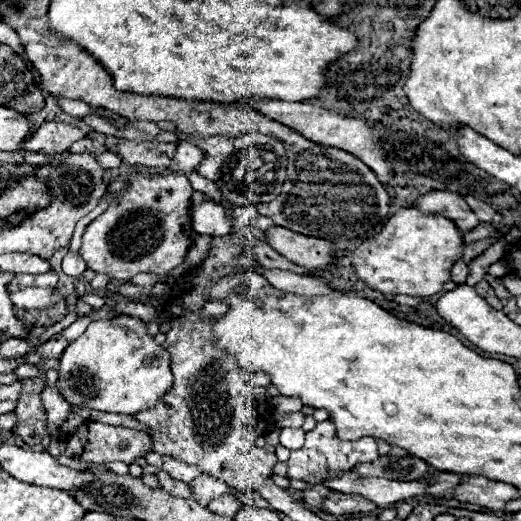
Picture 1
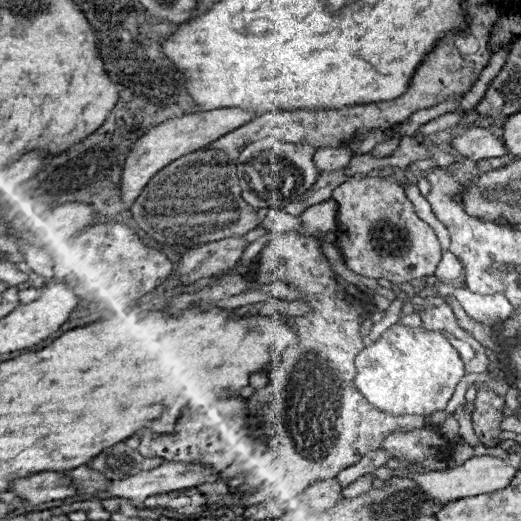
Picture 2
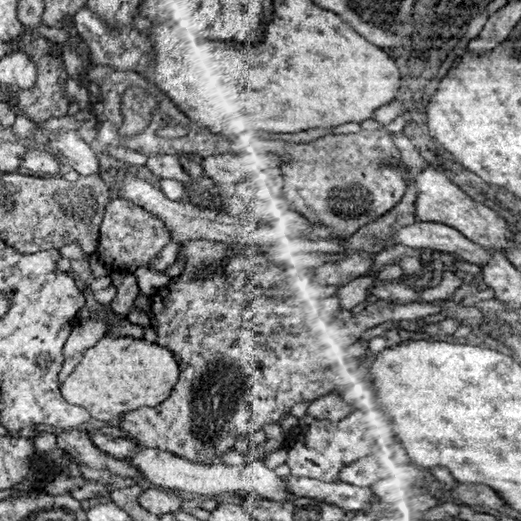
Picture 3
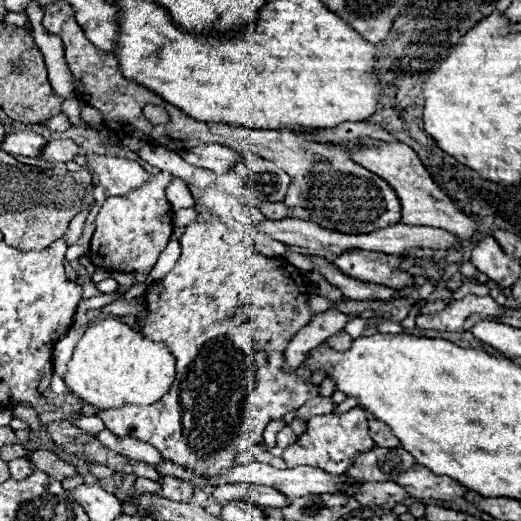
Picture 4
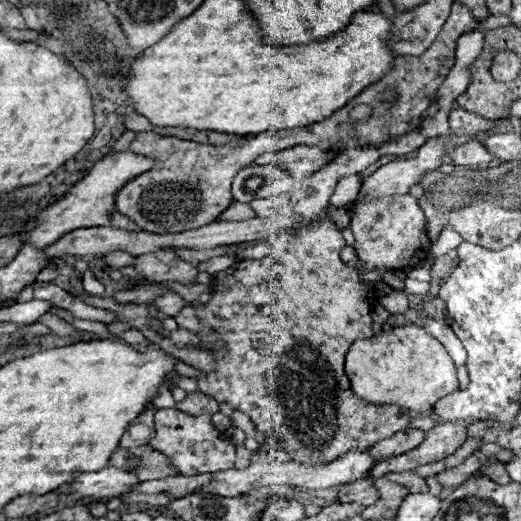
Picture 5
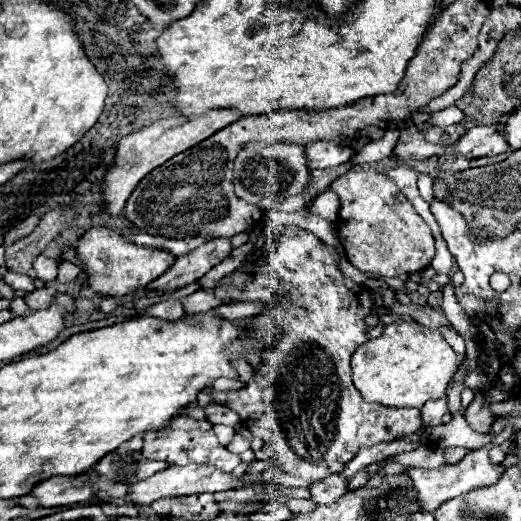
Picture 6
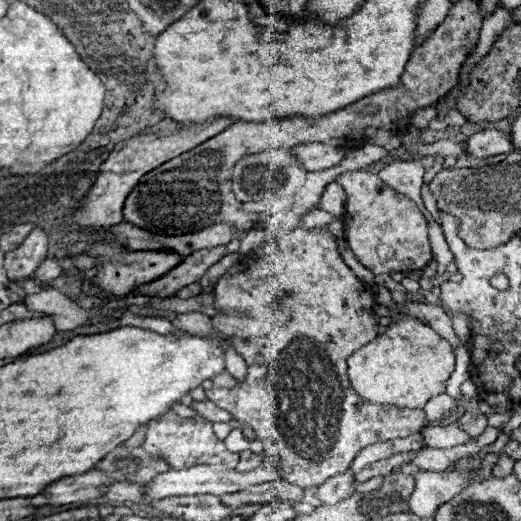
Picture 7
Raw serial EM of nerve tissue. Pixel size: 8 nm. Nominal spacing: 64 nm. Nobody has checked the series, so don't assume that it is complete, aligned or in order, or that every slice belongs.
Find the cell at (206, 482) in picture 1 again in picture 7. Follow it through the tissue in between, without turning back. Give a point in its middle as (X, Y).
(340, 486)

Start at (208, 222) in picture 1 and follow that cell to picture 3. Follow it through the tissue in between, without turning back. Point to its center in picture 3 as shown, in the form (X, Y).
(174, 190)

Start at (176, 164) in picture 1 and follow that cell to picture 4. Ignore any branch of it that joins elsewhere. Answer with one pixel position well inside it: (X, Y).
(218, 159)

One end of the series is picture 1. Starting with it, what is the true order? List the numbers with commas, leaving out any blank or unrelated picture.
1, 2, 6, 7, 4, 5, 3

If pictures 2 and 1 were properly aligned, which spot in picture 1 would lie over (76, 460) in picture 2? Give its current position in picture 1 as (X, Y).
(440, 464)

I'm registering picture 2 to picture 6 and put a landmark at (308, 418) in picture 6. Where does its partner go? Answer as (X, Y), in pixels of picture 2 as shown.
(312, 422)

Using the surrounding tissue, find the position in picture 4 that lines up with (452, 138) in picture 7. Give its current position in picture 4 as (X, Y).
(68, 138)

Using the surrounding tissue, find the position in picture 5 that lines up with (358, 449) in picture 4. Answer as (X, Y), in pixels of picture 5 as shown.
(162, 449)

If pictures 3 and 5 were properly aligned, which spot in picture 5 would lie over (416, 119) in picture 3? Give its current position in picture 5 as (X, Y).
(102, 125)

